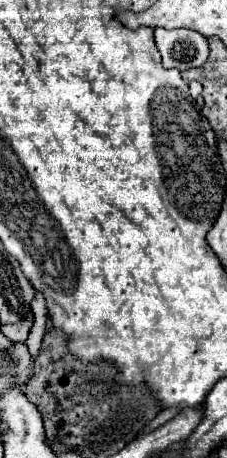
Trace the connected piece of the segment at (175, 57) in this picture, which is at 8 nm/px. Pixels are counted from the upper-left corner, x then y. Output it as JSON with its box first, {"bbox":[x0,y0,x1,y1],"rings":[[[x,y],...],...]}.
{"bbox":[155,29,209,69],"rings":[[[155,29],[155,45],[167,69],[201,67],[209,55],[207,39],[191,29]]]}

